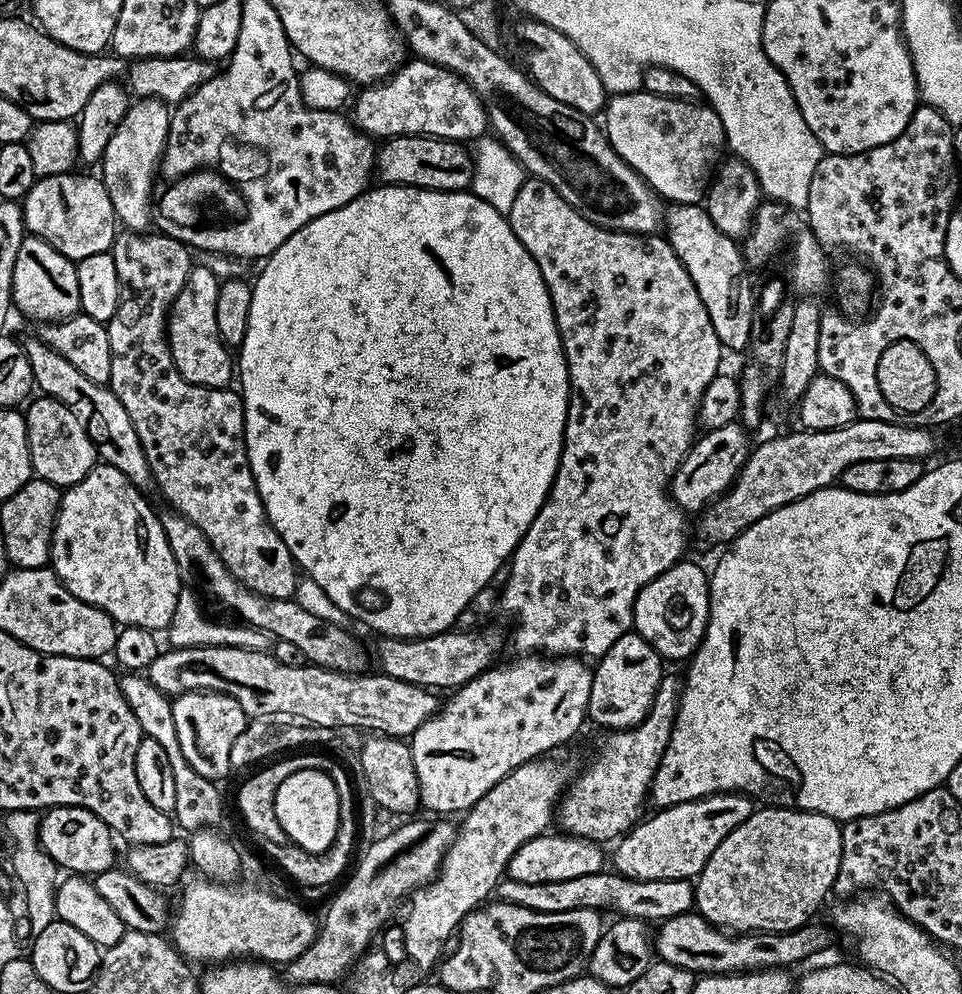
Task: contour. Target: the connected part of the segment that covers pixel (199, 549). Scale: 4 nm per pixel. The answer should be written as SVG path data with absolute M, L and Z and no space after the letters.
M164 510L159 513L160 525L164 528L166 538L170 542L170 550L174 554L174 562L180 567L181 577L188 578L193 576L194 579L200 580L200 584L221 604L224 608L229 608L236 617L239 618L249 628L259 628L260 631L268 633L269 637L276 640L285 640L291 642L294 646L298 646L298 650L302 650L305 661L317 668L333 668L335 672L359 673L368 664L368 656L364 653L364 648L347 632L347 627L338 624L327 624L322 618L314 618L314 614L309 614L307 610L302 610L302 606L298 606L295 598L291 600L283 600L282 598L274 598L268 600L262 594L258 594L254 590L250 590L242 582L238 582L238 578L234 578L230 574L230 570L222 562L222 558L212 548L212 543L206 538L206 534L202 534L202 530L198 530L198 526L194 522L190 522L180 512Z

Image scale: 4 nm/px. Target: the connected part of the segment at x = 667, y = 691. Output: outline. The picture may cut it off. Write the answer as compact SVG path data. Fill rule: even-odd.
M665 674L660 679L658 694L654 694L654 702L646 714L646 718L638 726L633 728L622 728L612 730L608 736L596 748L592 761L585 766L578 775L564 789L563 795L558 803L558 822L560 818L561 833L577 836L581 840L593 842L605 842L604 840L615 841L640 823L644 812L644 800L649 799L652 779L656 773L656 767L660 764L660 758L664 755L666 746L670 742L670 734L676 721L676 707L680 705L681 681L672 677L672 674Z

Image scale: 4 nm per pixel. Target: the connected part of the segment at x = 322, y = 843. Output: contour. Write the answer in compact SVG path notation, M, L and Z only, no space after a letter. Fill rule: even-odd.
M307 768L290 774L290 778L278 786L274 810L282 830L286 830L289 841L299 851L324 852L330 842L334 842L338 830L338 790L334 790L334 782L330 782L323 768Z

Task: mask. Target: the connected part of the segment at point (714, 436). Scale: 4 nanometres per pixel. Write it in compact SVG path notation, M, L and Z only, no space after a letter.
M733 422L718 429L705 431L693 441L669 484L669 495L681 511L688 514L699 513L731 488L752 449L747 435L749 436L749 433L741 423Z

